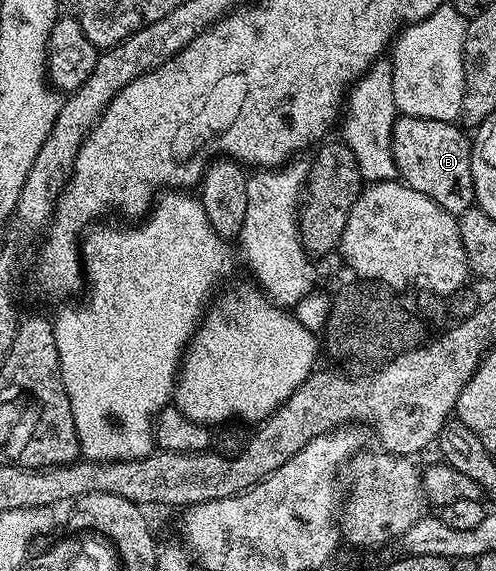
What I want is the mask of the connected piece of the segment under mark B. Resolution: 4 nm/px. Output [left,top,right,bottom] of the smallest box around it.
[393,116,474,215]

